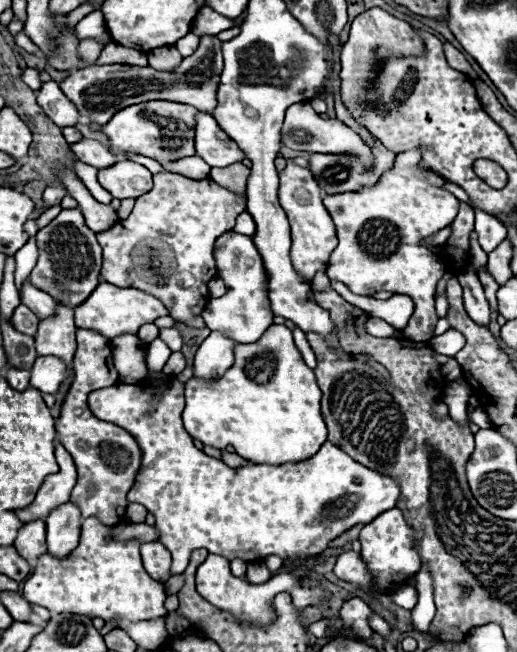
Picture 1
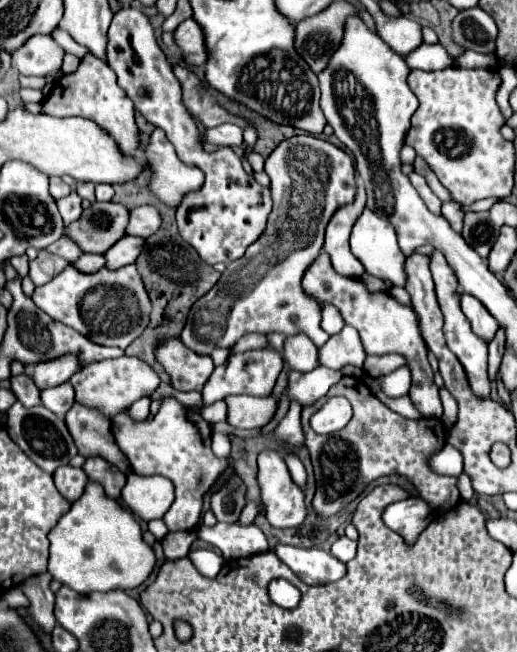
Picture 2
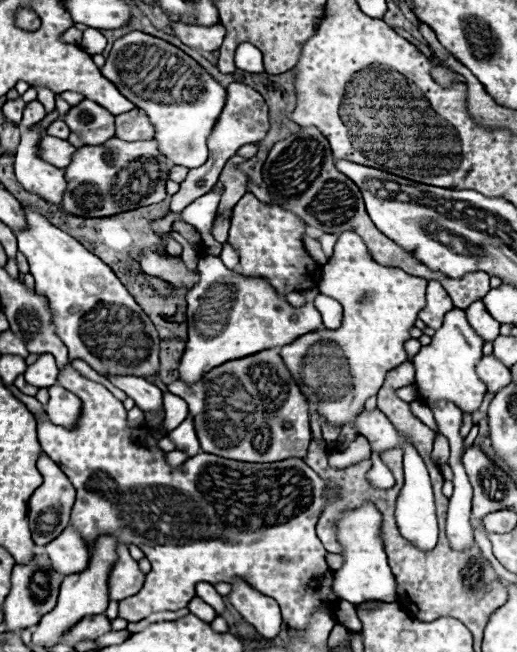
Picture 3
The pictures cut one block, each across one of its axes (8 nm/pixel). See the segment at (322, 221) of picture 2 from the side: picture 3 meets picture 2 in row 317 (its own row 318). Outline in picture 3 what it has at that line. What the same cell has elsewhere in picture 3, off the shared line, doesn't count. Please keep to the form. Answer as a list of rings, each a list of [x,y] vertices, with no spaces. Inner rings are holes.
[[[202,254],[198,260],[198,276],[200,276],[200,280],[186,294],[186,300],[188,300],[188,344],[186,344],[184,356],[180,360],[180,380],[184,380],[184,382],[200,380],[200,376],[204,376],[204,372],[208,372],[228,360],[246,358],[246,356],[252,356],[256,352],[276,348],[276,346],[278,348],[286,346],[292,340],[308,334],[308,332],[314,332],[316,328],[322,328],[320,312],[314,306],[314,298],[320,294],[318,288],[302,290],[302,296],[306,298],[306,302],[304,302],[304,306],[294,308],[292,304],[288,304],[286,298],[282,298],[270,286],[270,282],[266,278],[242,276],[240,272],[226,268],[218,256],[208,256],[208,254]]]

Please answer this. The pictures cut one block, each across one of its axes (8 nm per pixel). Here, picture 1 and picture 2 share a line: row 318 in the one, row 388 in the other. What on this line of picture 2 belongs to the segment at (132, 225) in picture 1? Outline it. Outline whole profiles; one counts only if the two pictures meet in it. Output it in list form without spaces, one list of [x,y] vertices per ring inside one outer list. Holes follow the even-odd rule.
[[[170,338],[156,348],[156,358],[172,378],[172,386],[182,392],[202,392],[206,380],[214,370],[210,356],[194,354],[178,338]]]

